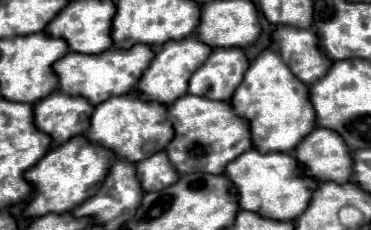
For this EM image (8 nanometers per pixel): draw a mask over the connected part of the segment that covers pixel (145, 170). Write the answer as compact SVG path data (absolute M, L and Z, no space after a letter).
M158 151L138 163L138 177L142 181L144 191L160 191L168 185L174 185L180 175L176 173L176 169L172 169L168 155L164 151Z

